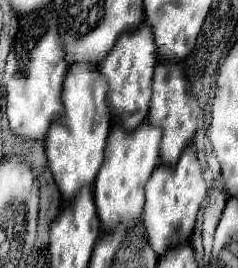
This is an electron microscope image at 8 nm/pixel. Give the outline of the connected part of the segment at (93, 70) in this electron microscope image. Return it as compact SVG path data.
M73 65L63 83L65 117L59 125L51 125L45 137L45 153L53 179L65 201L75 199L81 187L91 185L103 163L105 141L111 129L111 111L105 103L105 81L97 67Z

